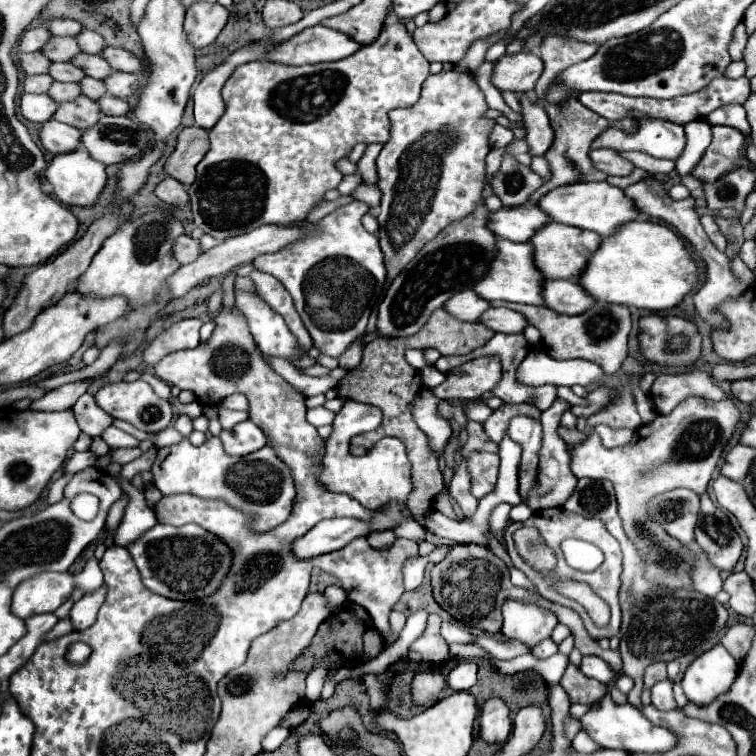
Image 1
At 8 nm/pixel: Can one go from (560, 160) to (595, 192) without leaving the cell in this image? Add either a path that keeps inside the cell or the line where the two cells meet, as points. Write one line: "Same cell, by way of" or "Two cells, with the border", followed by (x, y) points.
Two cells, with the border (537, 204), (540, 197), (543, 197), (548, 191), (560, 185), (575, 182), (606, 181)

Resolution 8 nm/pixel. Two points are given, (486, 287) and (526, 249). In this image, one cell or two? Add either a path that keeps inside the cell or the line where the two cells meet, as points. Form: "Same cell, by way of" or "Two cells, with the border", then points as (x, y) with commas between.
Same cell, by way of (502, 288)

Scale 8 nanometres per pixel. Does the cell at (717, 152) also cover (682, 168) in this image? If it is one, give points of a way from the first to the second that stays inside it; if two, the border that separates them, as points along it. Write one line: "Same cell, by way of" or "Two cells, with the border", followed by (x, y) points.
Two cells, with the border (691, 175), (696, 165), (702, 160), (706, 149), (710, 146), (712, 138), (711, 126)

